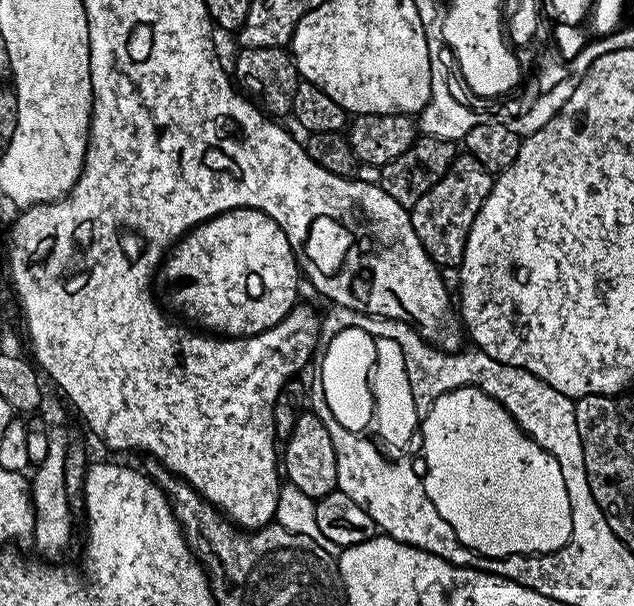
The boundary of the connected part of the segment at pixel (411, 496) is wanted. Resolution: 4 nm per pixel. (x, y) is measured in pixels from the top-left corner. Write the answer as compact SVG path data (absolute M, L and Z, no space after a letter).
M313 367L312 378L308 380L307 401L309 409L326 426L326 432L330 434L330 442L333 443L335 456L335 476L340 474L340 458L358 460L358 482L352 486L352 492L345 492L348 498L357 502L372 518L377 529L383 534L394 538L406 545L426 550L436 557L451 559L460 550L460 543L454 528L442 518L442 514L434 508L428 495L424 492L424 483L421 475L414 473L412 469L402 464L394 464L390 460L382 459L381 452L366 437L357 432L350 432L344 426L339 425L334 414L330 412L329 403L326 402L326 394L323 393L321 370Z

